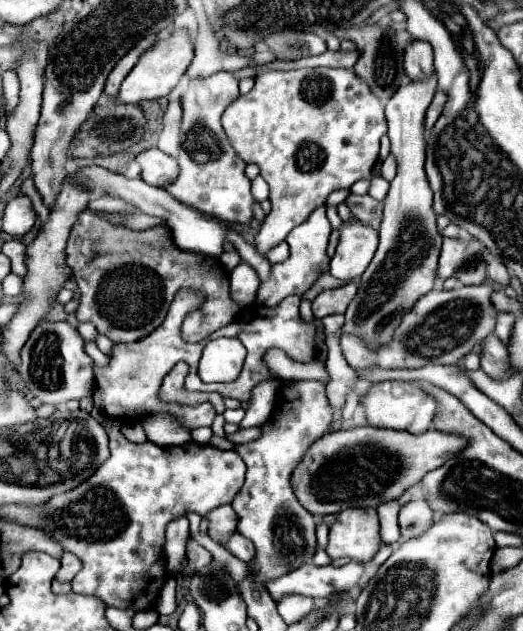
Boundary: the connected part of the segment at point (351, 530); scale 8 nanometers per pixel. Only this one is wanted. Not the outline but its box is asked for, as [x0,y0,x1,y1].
[327,509,381,563]

